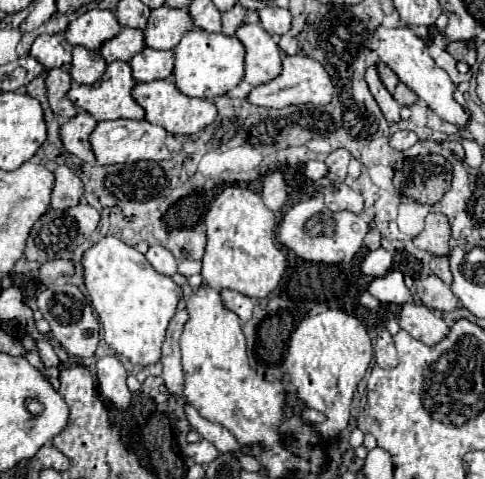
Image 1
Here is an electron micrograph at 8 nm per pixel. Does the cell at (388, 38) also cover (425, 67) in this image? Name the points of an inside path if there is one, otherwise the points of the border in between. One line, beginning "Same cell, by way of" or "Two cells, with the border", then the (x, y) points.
Same cell, by way of (420, 72)

